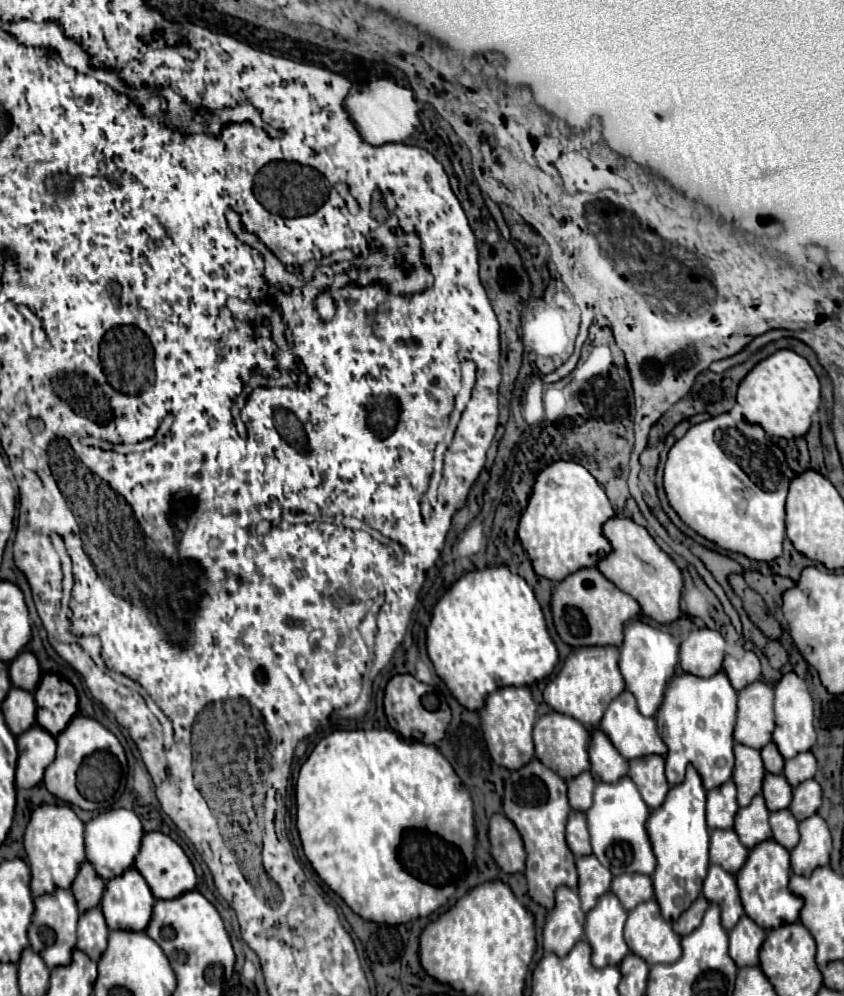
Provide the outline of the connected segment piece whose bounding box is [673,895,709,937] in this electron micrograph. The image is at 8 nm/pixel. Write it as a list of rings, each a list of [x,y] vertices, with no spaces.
[[[699,895],[697,897],[697,901],[673,923],[673,929],[675,929],[675,933],[679,933],[681,937],[685,937],[687,933],[691,933],[691,931],[695,931],[697,927],[699,927],[699,923],[701,923],[701,919],[703,919],[703,913],[707,911],[707,907],[709,907],[709,901],[703,897],[703,895]]]

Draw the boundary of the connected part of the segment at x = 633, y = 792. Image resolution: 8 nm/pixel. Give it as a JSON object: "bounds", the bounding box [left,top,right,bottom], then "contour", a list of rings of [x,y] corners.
{"bounds":[585,777,657,875],"contour":[[[623,777],[617,783],[597,783],[593,805],[585,815],[591,833],[593,855],[599,859],[601,865],[607,865],[607,869],[611,869],[613,875],[623,873],[651,875],[655,871],[657,861],[647,833],[647,817],[651,815],[651,811],[645,805],[637,785],[629,777]]]}

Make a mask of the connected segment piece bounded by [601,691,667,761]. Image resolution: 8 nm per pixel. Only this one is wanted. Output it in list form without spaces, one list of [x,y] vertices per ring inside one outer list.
[[[623,691],[615,701],[611,701],[611,705],[607,707],[603,719],[601,719],[601,731],[609,737],[609,741],[613,743],[613,747],[627,759],[635,759],[635,757],[647,757],[647,755],[665,755],[667,753],[667,745],[663,745],[663,739],[657,733],[657,725],[653,717],[643,717],[637,709],[635,697],[629,691]]]

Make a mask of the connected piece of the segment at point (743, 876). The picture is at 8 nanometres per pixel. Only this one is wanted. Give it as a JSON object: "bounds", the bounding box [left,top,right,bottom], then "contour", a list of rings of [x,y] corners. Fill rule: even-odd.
{"bounds":[737,839,803,931],"contour":[[[773,839],[763,841],[755,849],[751,849],[743,869],[737,873],[737,885],[745,913],[765,931],[777,929],[779,925],[787,925],[799,919],[803,899],[791,893],[789,875],[791,875],[791,855],[787,849],[783,849],[783,845],[779,845]]]}

